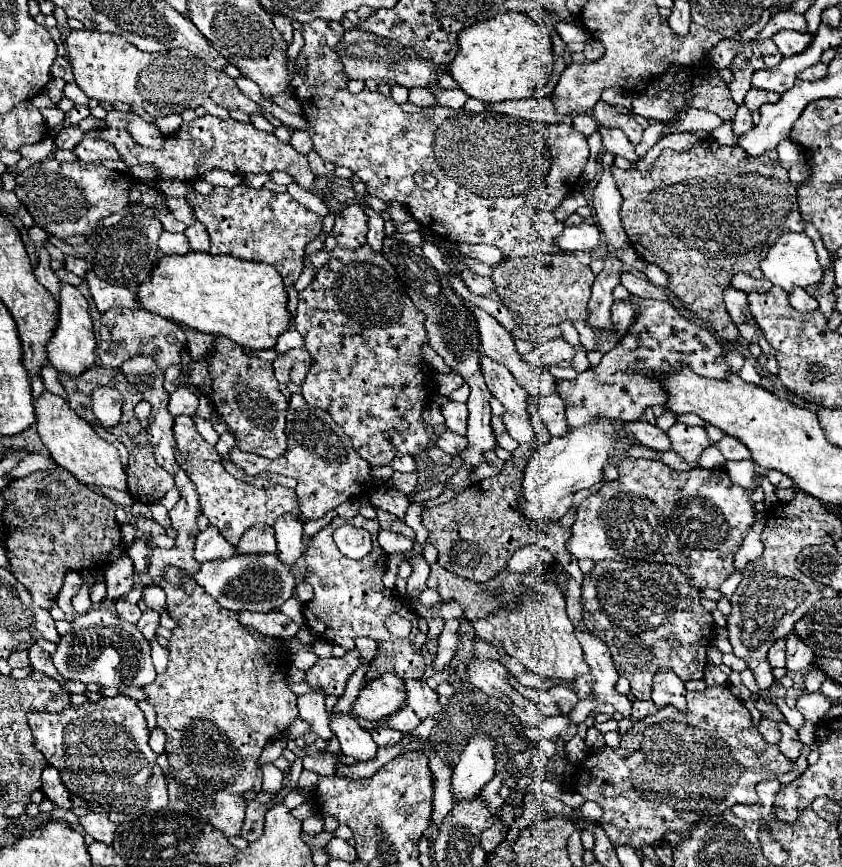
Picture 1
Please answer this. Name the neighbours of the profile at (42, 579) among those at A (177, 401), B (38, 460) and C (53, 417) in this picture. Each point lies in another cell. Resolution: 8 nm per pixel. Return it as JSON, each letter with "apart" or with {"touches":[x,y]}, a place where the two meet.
{"A":"apart","B":{"touches":[34,470]},"C":{"touches":[76,478]}}

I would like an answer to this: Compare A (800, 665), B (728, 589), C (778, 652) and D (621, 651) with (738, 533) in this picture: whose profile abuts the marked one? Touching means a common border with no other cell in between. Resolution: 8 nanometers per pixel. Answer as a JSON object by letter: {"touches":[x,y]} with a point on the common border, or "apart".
{"A":"apart","B":{"touches":[726,579]},"C":"apart","D":{"touches":[655,561]}}

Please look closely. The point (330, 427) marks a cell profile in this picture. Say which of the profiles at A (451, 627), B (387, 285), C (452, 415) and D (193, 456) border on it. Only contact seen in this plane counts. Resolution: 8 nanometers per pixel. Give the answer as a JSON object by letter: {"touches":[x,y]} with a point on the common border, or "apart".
{"A":"apart","B":{"touches":[339,425]},"C":"apart","D":{"touches":[298,504]}}

